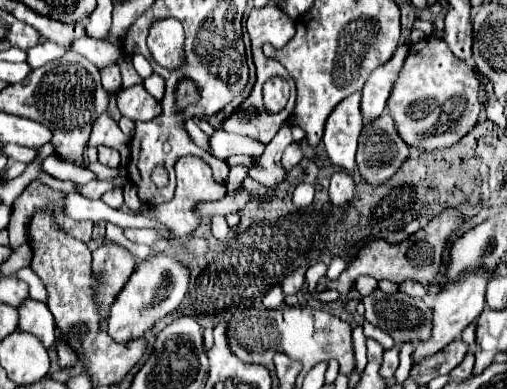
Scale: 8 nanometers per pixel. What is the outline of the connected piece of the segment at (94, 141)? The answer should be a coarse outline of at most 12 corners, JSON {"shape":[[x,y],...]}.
{"shape":[[105,113],[93,123],[89,147],[113,147],[120,165],[130,159],[131,139]]}

